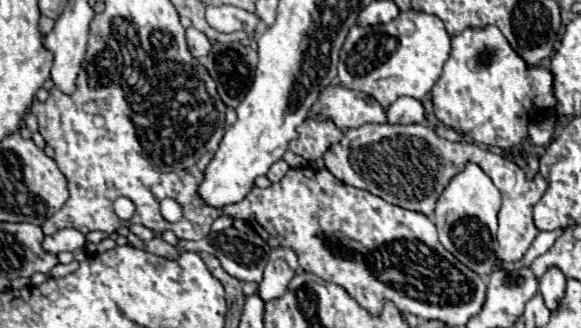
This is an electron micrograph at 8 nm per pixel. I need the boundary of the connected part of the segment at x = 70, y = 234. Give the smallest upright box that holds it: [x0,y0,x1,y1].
[42,229,86,253]

